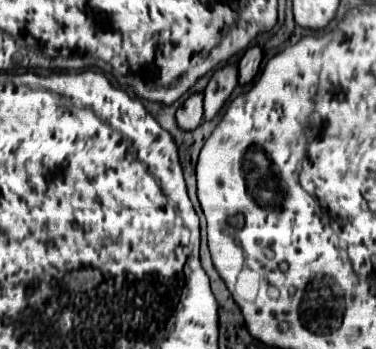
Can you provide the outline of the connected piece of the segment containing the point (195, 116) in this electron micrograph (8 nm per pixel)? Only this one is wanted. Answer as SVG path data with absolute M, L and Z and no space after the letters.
M202 94L190 96L184 102L184 106L178 108L176 122L178 122L178 128L182 128L186 132L190 132L202 124Z

